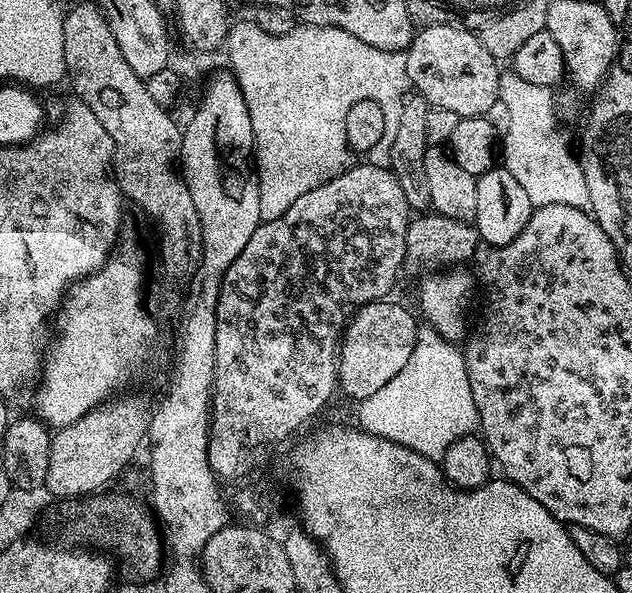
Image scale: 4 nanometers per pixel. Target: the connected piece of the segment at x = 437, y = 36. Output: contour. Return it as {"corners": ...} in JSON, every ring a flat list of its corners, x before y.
{"corners":[[452,23,422,26,404,52,407,77,412,90,424,97,430,107,451,109,461,119,485,117,491,105,499,101,503,71,497,68,500,66,496,57,483,49,480,38,463,28]]}

